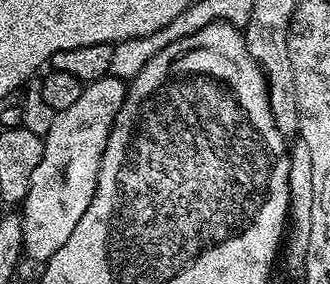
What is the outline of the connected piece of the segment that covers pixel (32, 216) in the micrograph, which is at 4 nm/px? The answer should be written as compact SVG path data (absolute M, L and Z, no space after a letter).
M108 76L86 83L81 97L70 108L56 113L49 132L43 138L41 164L37 164L29 192L21 203L23 252L38 264L47 263L53 252L69 240L73 228L77 228L77 220L85 216L85 208L89 208L93 200L101 160L111 136L111 125L121 112L127 95L128 83L123 80L119 76Z

